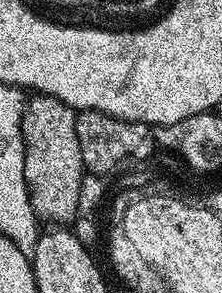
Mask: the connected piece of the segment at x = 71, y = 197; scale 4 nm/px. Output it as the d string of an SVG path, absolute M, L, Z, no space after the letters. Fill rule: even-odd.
M35 93L33 96L25 99L22 107L22 139L26 147L24 148L24 180L30 193L30 203L34 209L34 215L46 224L70 224L78 217L78 201L80 200L80 184L84 177L84 167L82 165L82 153L80 152L80 140L76 136L76 120L78 114L68 104L56 100L47 94Z

